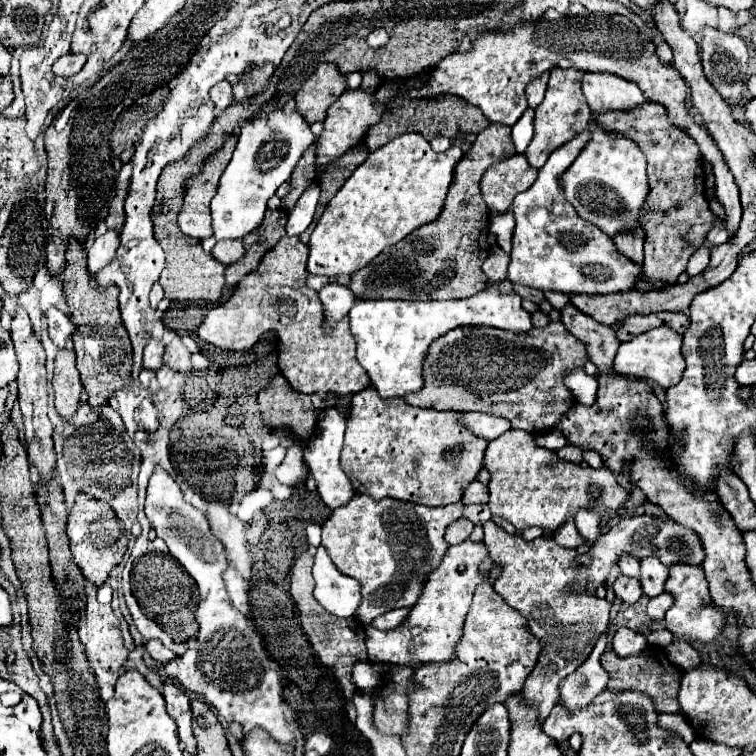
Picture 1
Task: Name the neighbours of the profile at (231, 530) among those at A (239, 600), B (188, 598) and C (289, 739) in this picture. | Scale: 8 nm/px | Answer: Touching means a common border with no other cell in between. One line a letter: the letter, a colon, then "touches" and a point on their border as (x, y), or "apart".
A: touches (240, 575)
B: apart
C: touches (216, 537)

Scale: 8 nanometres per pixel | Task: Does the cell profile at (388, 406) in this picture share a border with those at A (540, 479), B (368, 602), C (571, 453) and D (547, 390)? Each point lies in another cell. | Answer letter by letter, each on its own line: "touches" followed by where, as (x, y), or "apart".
A: touches (485, 452)
B: touches (407, 500)
C: apart
D: touches (431, 408)

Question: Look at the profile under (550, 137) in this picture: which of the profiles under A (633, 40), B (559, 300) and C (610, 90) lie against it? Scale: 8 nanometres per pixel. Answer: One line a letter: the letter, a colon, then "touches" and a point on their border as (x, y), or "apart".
A: touches (567, 68)
B: apart
C: touches (583, 94)

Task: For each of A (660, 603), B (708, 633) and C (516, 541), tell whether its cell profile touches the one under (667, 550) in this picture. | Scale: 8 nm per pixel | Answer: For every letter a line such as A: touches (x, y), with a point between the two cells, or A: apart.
A: apart
B: touches (685, 563)
C: touches (578, 580)

